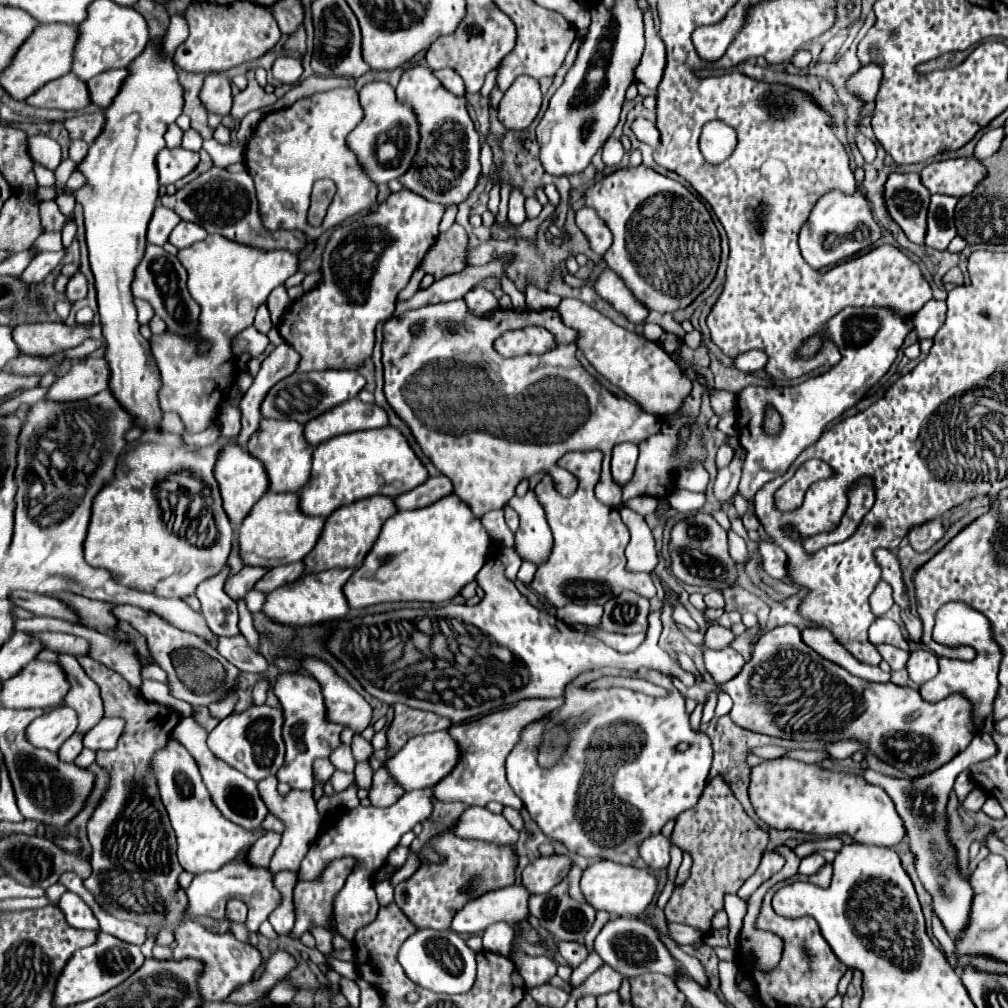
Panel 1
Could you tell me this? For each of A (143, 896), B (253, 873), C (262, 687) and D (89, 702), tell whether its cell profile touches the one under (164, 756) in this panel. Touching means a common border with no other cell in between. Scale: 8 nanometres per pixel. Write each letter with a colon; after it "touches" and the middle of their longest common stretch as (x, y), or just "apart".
A: touches (164, 805)
B: touches (223, 864)
C: apart
D: apart

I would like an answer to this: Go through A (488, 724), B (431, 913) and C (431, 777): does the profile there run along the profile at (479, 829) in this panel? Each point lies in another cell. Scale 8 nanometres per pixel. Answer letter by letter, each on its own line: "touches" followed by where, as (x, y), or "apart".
A: touches (477, 805)
B: touches (479, 839)
C: apart

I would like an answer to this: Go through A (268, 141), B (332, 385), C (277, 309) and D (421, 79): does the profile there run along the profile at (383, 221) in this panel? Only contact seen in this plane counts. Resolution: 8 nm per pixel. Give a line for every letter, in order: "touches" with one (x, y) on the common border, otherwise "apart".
A: touches (356, 215)
B: touches (326, 369)
C: touches (284, 313)
D: touches (424, 196)

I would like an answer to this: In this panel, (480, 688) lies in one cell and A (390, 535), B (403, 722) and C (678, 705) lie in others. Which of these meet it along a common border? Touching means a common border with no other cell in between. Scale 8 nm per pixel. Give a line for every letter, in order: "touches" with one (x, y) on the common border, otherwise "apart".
A: touches (481, 568)
B: touches (424, 710)
C: touches (618, 668)

